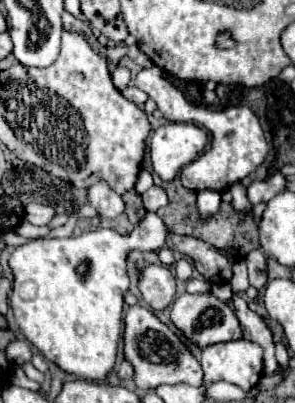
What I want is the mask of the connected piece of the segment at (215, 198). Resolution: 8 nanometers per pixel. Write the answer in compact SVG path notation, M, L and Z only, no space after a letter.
M202 190L198 192L198 210L202 218L212 216L220 208L220 194L214 190Z

